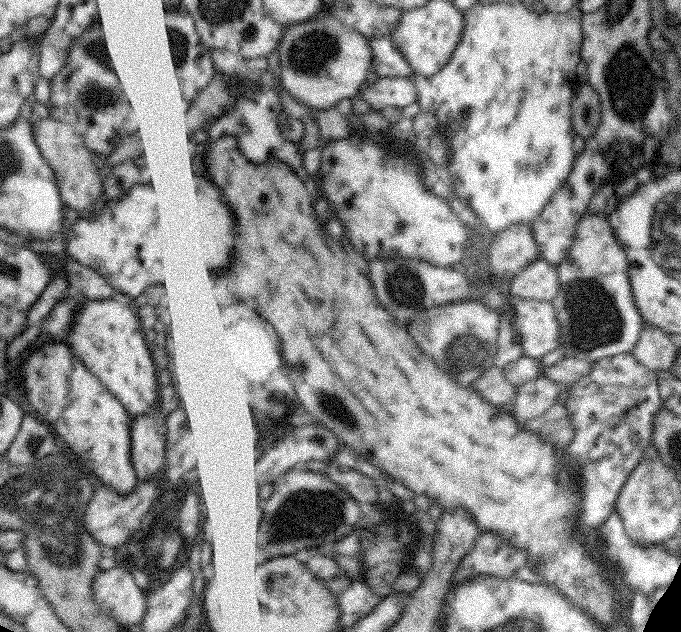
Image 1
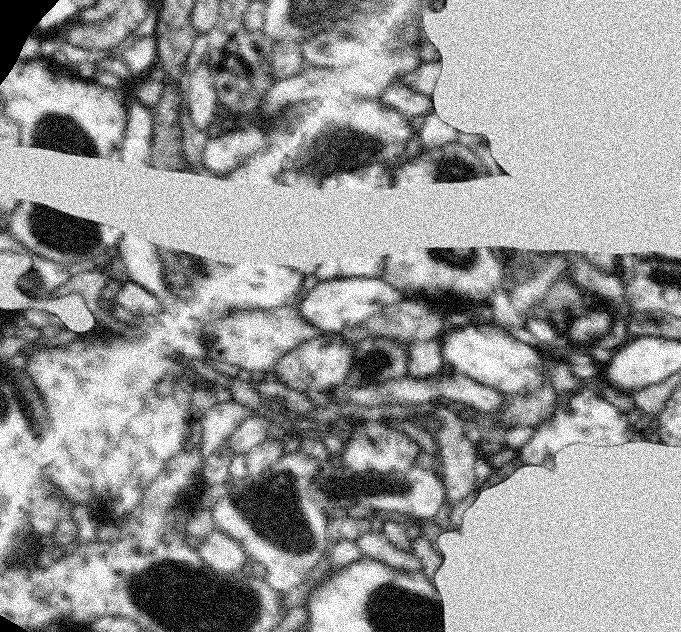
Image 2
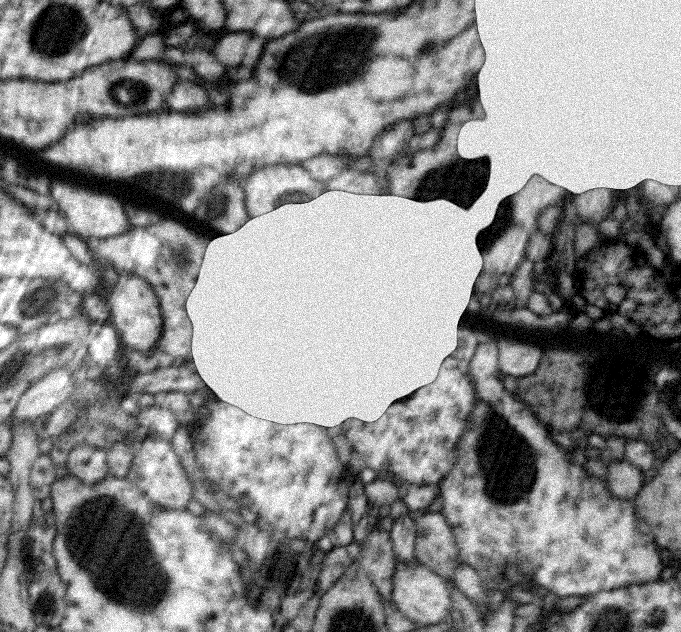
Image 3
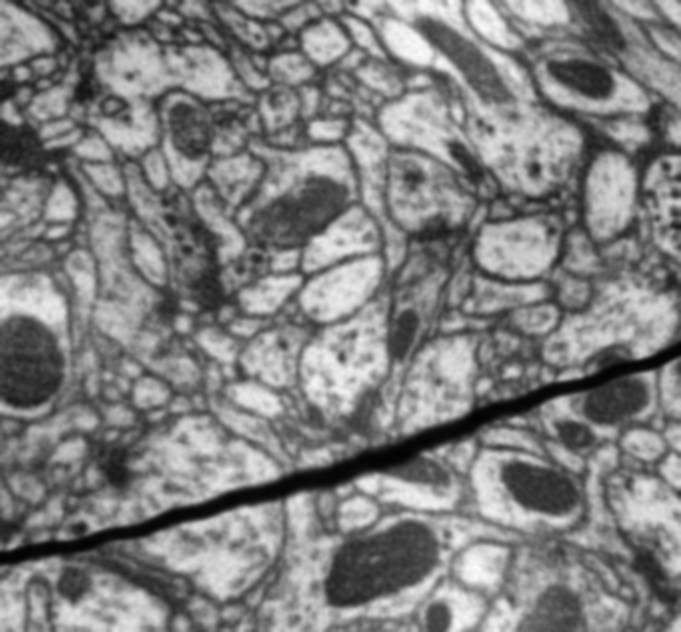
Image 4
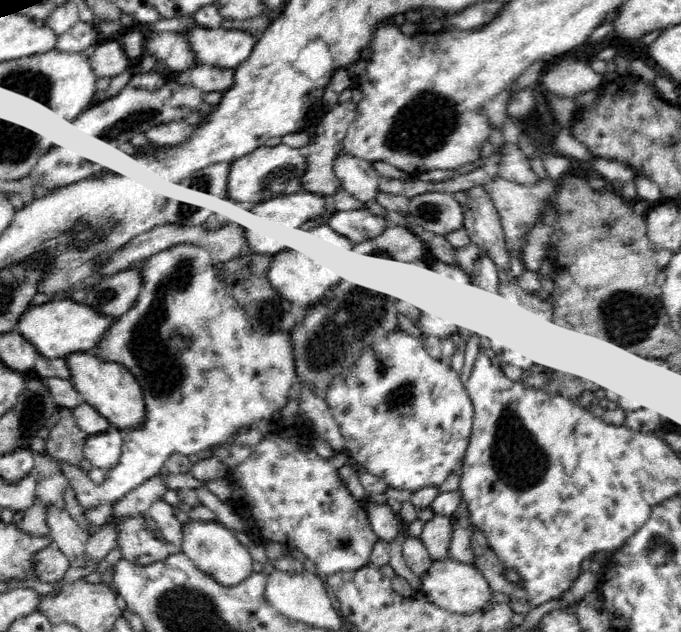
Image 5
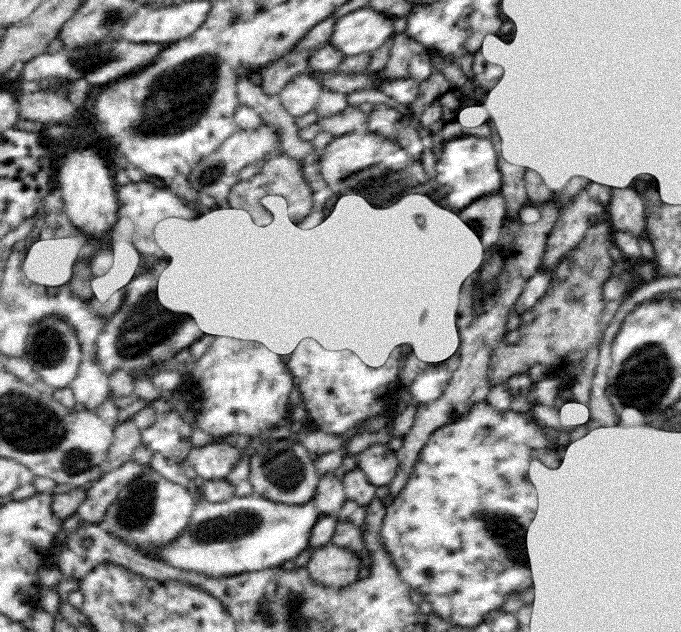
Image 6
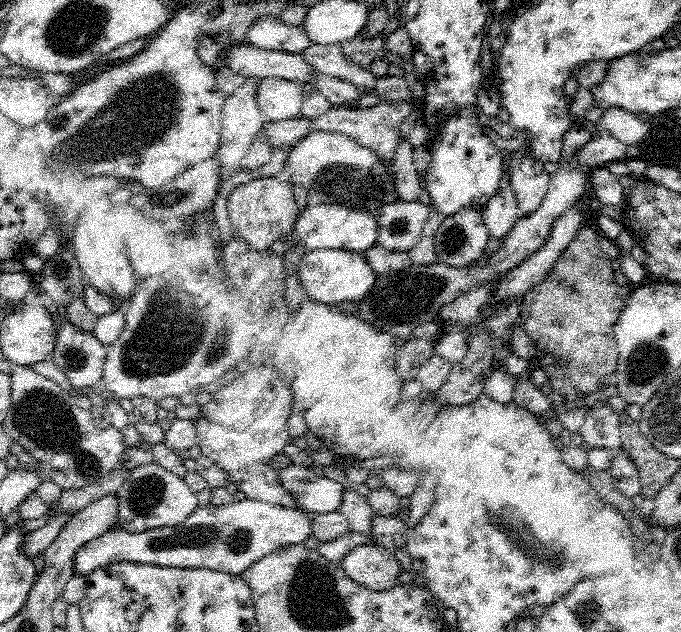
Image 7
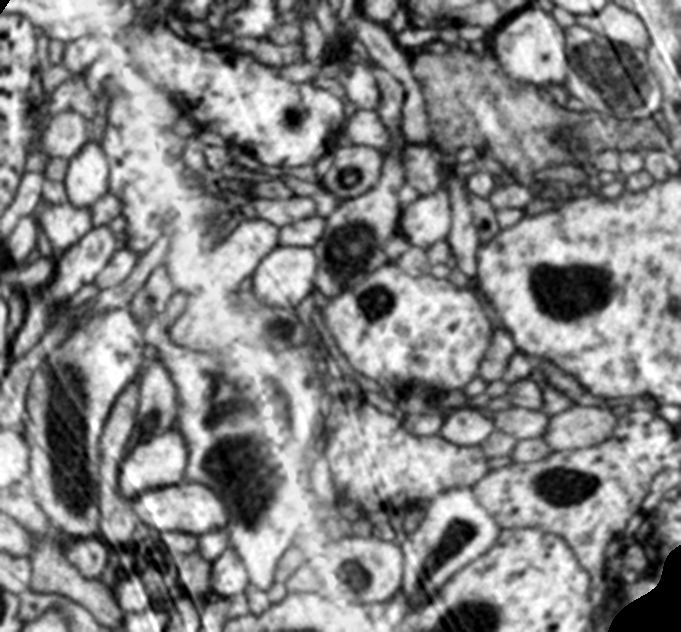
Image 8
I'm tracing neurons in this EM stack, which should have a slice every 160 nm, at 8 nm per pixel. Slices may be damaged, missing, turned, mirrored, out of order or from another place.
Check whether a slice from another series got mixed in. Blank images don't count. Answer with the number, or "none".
1

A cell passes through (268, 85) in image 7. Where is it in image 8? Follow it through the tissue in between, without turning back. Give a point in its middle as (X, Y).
(122, 264)

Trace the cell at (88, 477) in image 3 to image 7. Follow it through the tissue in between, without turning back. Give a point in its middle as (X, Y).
(43, 419)

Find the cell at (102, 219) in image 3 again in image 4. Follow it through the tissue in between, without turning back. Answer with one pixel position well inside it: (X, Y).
(524, 248)

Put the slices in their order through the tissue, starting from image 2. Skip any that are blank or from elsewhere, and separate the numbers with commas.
2, 4, 6, 7, 8, 5, 3

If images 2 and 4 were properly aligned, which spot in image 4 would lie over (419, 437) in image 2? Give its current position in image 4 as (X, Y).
(455, 373)

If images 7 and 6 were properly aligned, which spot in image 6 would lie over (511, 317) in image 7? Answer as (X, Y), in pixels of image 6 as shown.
(512, 328)

